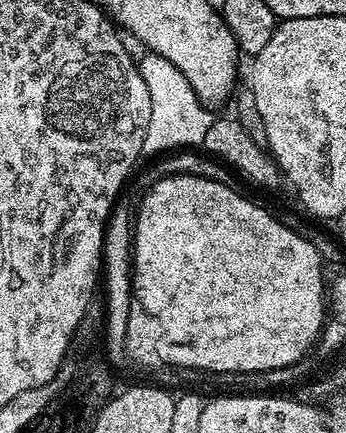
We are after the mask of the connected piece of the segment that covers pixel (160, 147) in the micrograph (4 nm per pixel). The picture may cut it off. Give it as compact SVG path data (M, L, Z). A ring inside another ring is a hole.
M147 53L144 56L144 59L140 58L138 60L139 72L145 81L145 89L149 89L150 97L149 125L146 126L143 137L144 154L155 153L154 155L161 155L170 151L200 146L215 118L214 112L204 106L200 99L196 97L193 92L193 85L189 85L189 81L185 81L185 73L181 73L181 69L177 69L177 65L165 61L165 57L160 55Z

